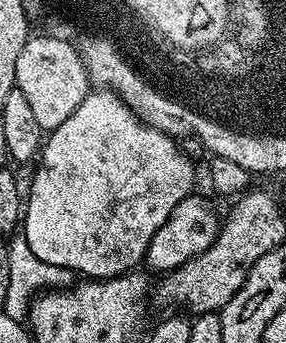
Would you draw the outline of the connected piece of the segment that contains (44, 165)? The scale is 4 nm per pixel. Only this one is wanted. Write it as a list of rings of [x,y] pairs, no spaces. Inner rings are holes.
[[[90,91],[83,99],[83,103],[79,103],[71,119],[67,119],[67,123],[48,134],[39,153],[40,161],[41,166],[38,167],[37,174],[29,185],[29,193],[27,189],[27,196],[23,201],[23,232],[27,237],[28,246],[38,259],[54,264],[55,267],[69,268],[74,275],[80,275],[85,279],[104,279],[134,272],[144,262],[145,252],[155,231],[159,231],[159,227],[167,223],[171,211],[175,211],[175,207],[179,207],[179,203],[183,203],[183,199],[187,199],[194,192],[193,180],[197,177],[196,171],[193,170],[195,161],[183,153],[180,144],[163,131],[141,121],[112,91]]]

